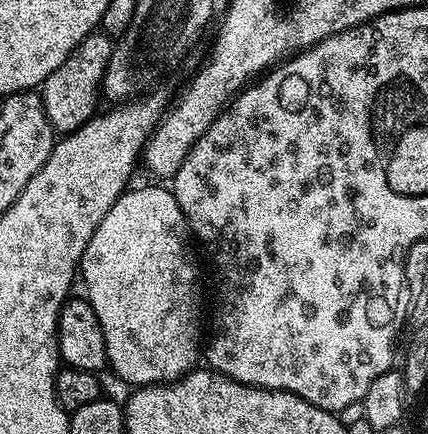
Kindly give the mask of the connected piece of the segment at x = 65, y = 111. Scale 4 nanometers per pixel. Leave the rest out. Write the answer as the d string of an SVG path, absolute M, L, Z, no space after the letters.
M101 30L90 33L78 49L70 55L48 78L40 85L40 95L44 102L44 114L48 114L48 122L54 127L55 133L65 134L75 132L84 126L96 114L99 107L102 76L114 52L115 41Z

